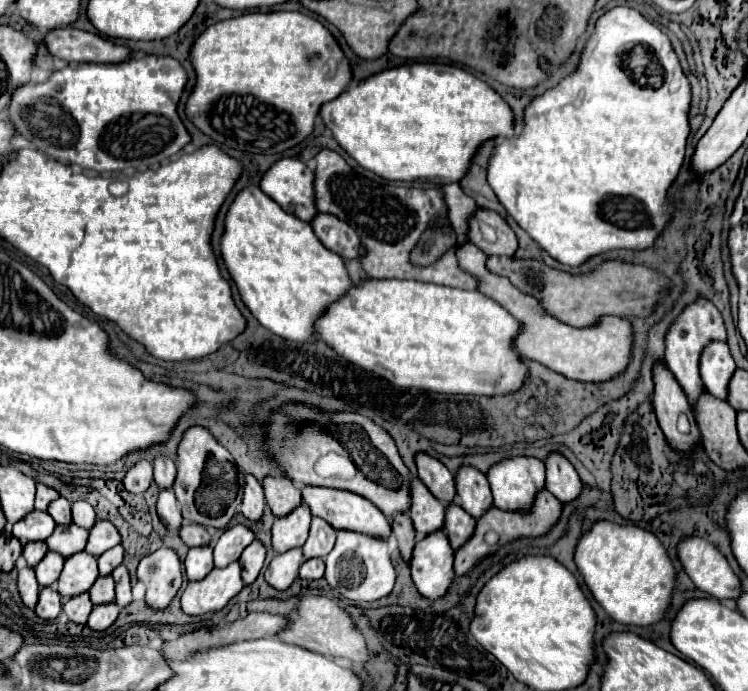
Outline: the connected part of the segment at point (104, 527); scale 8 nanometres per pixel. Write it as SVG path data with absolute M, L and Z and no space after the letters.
M97 520L93 524L93 528L89 530L89 538L87 538L85 550L89 554L93 554L93 556L101 556L101 552L113 548L119 542L121 542L121 538L119 538L117 528L109 520Z

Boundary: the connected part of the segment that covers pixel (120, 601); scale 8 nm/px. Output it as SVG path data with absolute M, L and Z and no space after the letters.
M119 564L113 570L113 578L115 578L115 602L119 608L127 606L131 602L131 576L125 564Z

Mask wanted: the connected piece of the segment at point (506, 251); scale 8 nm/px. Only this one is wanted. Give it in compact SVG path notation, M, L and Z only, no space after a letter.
M481 206L467 220L467 240L487 256L513 256L517 250L517 238L511 226L495 210Z

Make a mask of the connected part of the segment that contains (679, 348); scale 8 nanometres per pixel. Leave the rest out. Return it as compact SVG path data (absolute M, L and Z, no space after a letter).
M697 298L695 302L687 304L683 312L675 318L675 322L667 328L665 334L665 362L673 372L673 376L677 378L677 382L681 384L681 388L685 390L691 404L695 402L695 398L701 394L703 388L701 376L697 376L697 364L699 364L701 348L705 348L709 340L725 340L725 326L719 310L707 298Z

